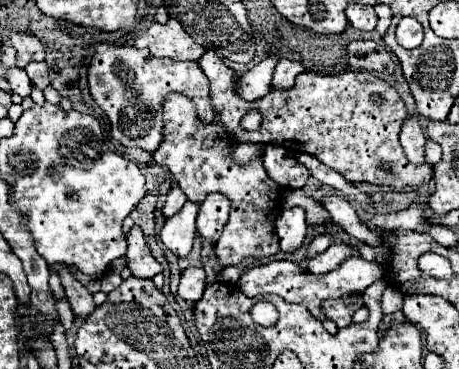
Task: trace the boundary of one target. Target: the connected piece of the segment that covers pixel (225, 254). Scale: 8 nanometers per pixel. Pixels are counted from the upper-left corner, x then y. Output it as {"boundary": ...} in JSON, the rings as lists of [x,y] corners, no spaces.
{"boundary":[[[170,94],[164,102],[164,142],[162,146],[152,154],[154,160],[160,166],[166,166],[182,192],[192,202],[202,202],[206,194],[210,192],[222,192],[230,198],[232,210],[230,218],[224,226],[222,236],[216,242],[216,254],[222,262],[222,266],[238,264],[246,256],[254,258],[270,258],[280,250],[278,236],[274,230],[274,220],[280,214],[280,186],[270,180],[266,174],[262,160],[250,164],[250,166],[234,166],[230,162],[230,146],[234,146],[234,138],[222,130],[220,122],[202,126],[196,118],[194,104],[184,94]]]}

